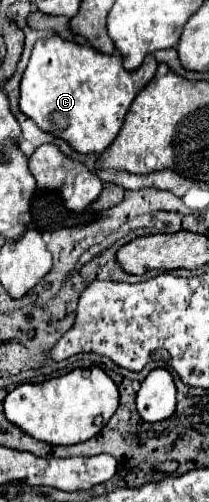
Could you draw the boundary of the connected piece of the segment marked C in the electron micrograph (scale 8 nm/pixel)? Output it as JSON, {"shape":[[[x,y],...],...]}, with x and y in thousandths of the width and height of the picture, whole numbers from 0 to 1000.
{"shape":[[[254,70],[234,78],[177,82],[158,94],[139,129],[100,157],[91,213],[129,233],[148,233],[187,249],[187,257],[311,277],[368,305],[483,309],[560,273],[589,249],[589,233],[627,213],[627,201],[742,153],[742,141],[751,122],[732,110],[703,110],[703,122],[656,141],[598,141],[569,110],[483,110],[455,106],[455,98],[435,98],[426,90],[368,90],[349,82],[311,82]]]}

